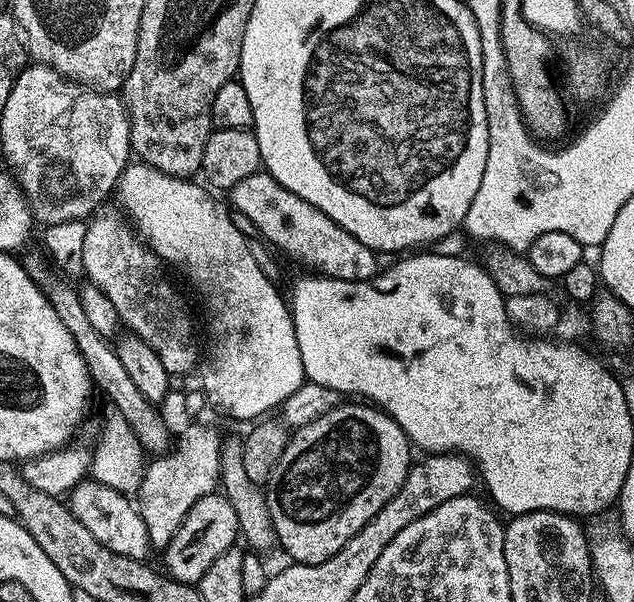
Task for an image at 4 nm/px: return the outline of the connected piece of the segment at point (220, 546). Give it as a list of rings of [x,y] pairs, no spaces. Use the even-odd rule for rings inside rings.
[[[215,492],[196,500],[192,508],[188,508],[188,516],[180,524],[176,536],[164,548],[166,566],[169,577],[178,582],[197,584],[200,576],[208,572],[208,567],[224,552],[239,541],[239,528],[236,511],[222,492]]]

